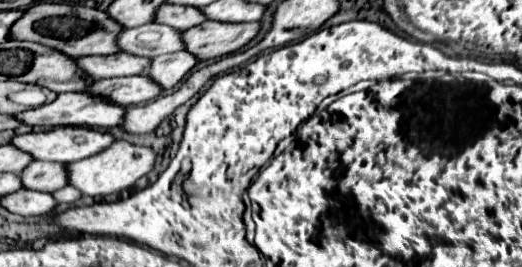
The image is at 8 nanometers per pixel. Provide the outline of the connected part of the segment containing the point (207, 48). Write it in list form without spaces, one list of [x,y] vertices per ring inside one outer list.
[[[205,21],[203,25],[183,31],[187,51],[199,59],[215,59],[243,49],[259,33],[261,23],[221,23]]]

